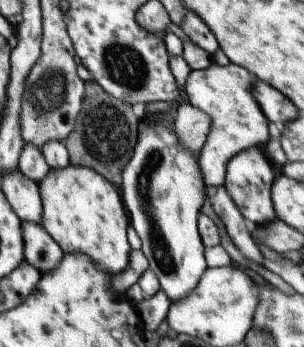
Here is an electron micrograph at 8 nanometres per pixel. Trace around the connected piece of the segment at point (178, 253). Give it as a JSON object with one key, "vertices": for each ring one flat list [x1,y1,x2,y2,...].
{"vertices":[[150,113,141,118,136,146,122,171,119,188,127,210,129,224,142,241,141,251,149,260,149,268,156,273,162,290,172,303,185,299,197,286,202,273,208,268,205,246,199,233,199,214,205,201,205,180,198,157,178,138,173,122,163,123]]}

